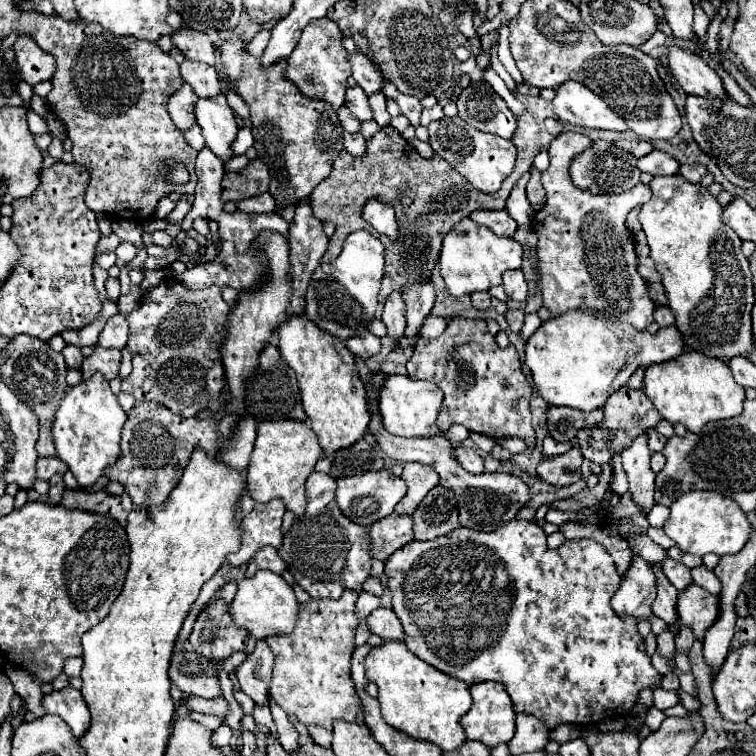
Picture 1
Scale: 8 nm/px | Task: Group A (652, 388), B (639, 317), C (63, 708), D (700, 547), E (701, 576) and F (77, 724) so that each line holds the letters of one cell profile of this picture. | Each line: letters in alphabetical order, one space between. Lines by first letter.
A
B
C F
D
E

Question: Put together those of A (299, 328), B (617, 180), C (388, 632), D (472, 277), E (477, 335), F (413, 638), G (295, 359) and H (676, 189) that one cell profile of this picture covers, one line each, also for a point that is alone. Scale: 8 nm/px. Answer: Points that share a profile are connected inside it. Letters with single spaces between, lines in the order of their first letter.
A G
B
C
D
E
F
H

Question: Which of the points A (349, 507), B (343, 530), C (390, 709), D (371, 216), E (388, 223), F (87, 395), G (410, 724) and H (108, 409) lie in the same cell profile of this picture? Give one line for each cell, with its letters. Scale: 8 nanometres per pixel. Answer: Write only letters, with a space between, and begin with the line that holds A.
A
B
C G
D E
F H

